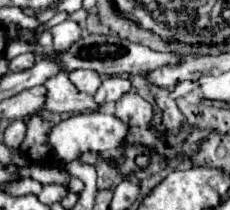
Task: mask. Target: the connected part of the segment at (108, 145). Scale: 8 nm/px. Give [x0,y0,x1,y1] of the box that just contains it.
[48,112,128,166]

